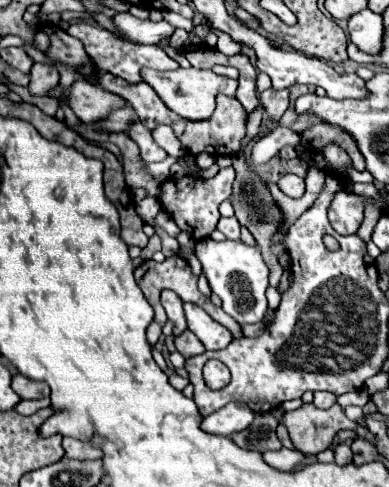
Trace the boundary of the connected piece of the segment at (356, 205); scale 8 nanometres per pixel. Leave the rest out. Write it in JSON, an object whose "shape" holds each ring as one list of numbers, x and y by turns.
{"shape":[[338,192,328,210,330,224,338,234,356,234,364,220,362,196]]}

